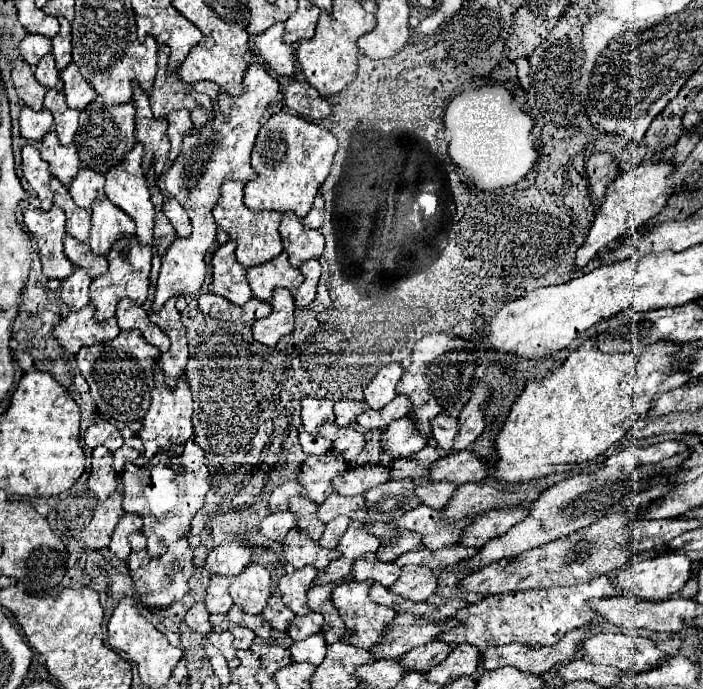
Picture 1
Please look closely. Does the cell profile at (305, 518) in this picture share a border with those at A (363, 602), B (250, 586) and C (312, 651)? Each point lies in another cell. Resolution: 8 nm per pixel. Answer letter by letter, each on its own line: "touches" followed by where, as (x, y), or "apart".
A: apart
B: apart
C: apart

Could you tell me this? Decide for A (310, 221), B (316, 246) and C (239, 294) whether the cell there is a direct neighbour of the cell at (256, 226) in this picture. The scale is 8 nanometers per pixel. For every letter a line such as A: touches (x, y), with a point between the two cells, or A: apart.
A: apart
B: touches (279, 232)
C: touches (235, 255)

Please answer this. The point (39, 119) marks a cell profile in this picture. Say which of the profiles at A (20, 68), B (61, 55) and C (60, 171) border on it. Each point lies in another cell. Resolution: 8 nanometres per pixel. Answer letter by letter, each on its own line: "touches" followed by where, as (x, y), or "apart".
A: touches (33, 109)
B: apart
C: touches (45, 135)

